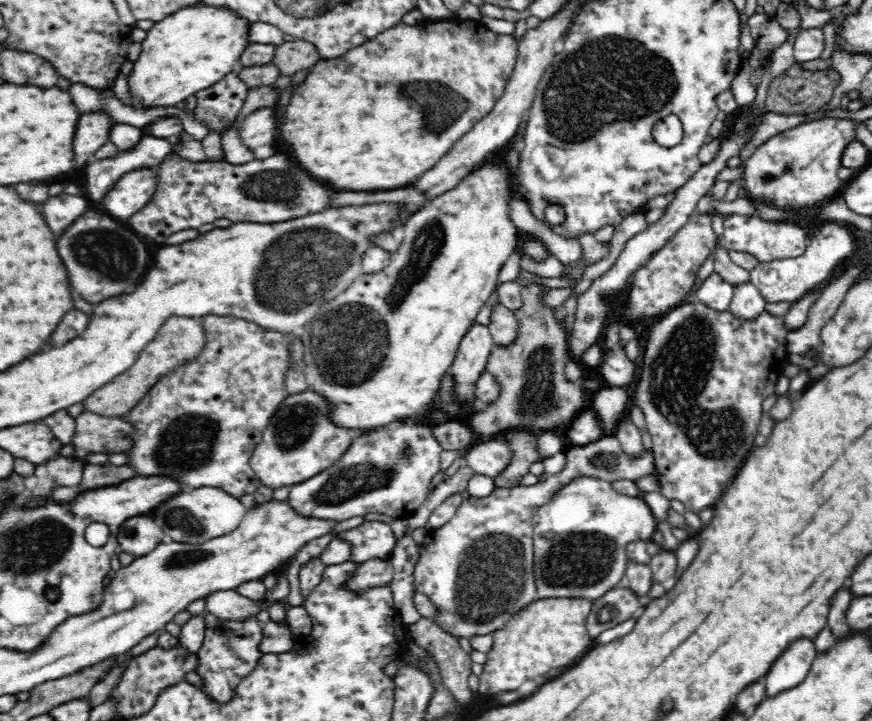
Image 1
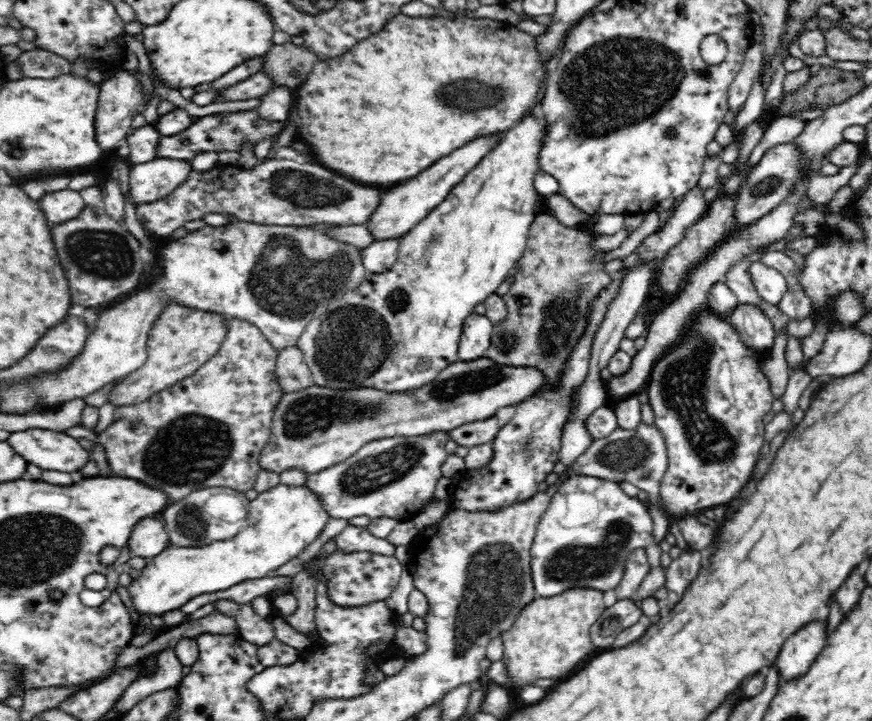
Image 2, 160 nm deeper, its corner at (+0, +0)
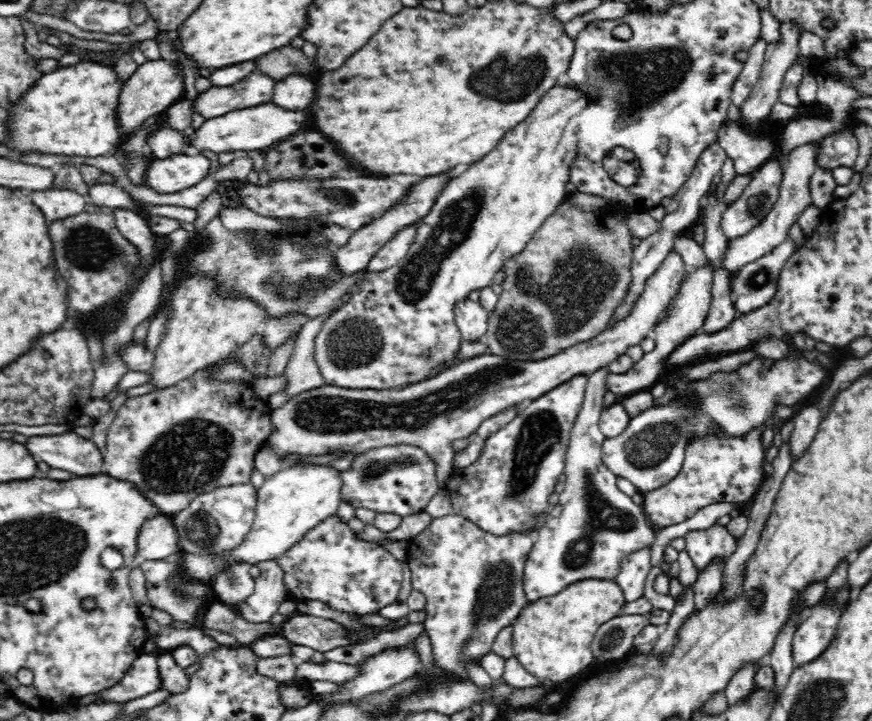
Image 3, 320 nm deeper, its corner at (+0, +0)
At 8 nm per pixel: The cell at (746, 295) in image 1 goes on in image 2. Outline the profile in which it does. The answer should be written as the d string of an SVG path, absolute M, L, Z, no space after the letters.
M739 304L728 322L733 326L746 349L768 356L775 343L775 330L772 322L761 308L750 304Z

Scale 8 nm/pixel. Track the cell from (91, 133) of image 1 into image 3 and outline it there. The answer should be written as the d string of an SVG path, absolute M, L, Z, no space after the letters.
M163 58L147 60L144 64L139 65L134 74L125 80L119 96L117 121L123 139L133 132L136 126L140 127L144 120L148 120L151 116L158 116L162 111L182 99L185 96L184 78L184 65L178 58L174 61Z

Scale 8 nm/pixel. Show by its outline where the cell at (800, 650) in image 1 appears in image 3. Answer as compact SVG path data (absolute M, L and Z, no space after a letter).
M846 584L832 594L826 592L820 603L808 609L792 641L796 667L813 662L830 646L839 629L842 613L854 597L855 591Z

